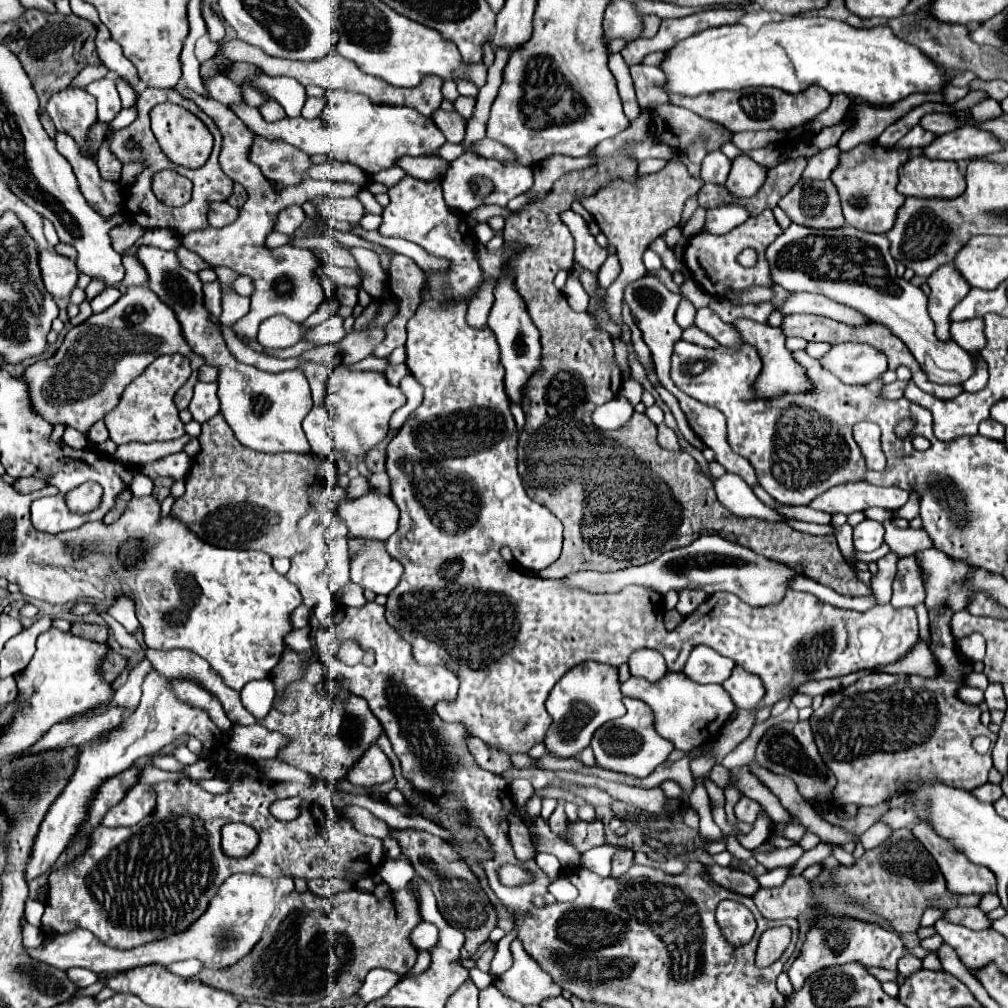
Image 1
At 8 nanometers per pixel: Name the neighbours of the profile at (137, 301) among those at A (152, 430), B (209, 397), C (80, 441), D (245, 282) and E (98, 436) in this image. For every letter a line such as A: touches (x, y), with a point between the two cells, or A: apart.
A: touches (143, 372)
B: touches (192, 394)
C: touches (76, 429)
D: apart
E: touches (93, 424)

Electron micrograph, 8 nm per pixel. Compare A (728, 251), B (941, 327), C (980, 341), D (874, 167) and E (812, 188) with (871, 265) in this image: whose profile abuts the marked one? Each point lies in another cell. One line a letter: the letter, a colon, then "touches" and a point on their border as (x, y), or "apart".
A: touches (767, 258)
B: touches (933, 323)
C: touches (961, 346)
D: touches (864, 230)
E: touches (817, 228)

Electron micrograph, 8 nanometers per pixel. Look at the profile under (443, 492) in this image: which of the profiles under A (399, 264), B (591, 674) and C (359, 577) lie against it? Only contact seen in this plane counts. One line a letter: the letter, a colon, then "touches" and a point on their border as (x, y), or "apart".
A: touches (421, 291)
B: touches (559, 678)
C: touches (398, 562)

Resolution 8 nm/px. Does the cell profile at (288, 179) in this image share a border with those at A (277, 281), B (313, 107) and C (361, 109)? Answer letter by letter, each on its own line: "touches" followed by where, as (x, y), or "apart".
A: touches (253, 162)
B: apart
C: touches (285, 141)

